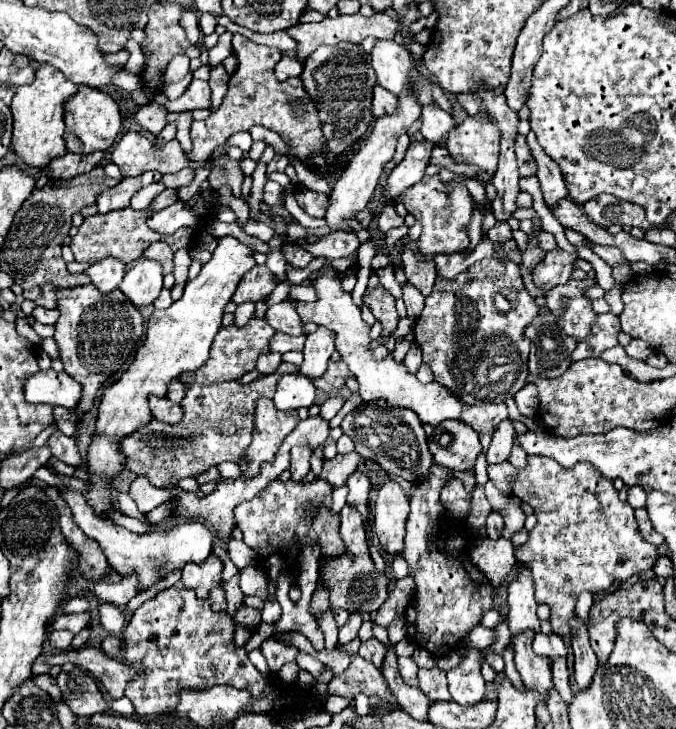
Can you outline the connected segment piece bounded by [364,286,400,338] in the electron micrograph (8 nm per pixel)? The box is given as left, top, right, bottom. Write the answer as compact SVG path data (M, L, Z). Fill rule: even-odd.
M382 286L366 288L364 304L370 308L374 318L382 324L382 338L392 336L398 326L398 320L400 320L398 312L394 308L394 296L388 290L384 290Z

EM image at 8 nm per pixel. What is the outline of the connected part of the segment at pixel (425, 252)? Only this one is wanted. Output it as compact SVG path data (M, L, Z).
M438 175L424 177L418 184L404 190L396 198L388 198L388 204L396 204L396 202L402 202L406 210L422 224L422 234L416 242L418 244L416 254L430 258L436 254L454 254L454 252L462 252L468 248L470 244L468 224L470 224L470 216L474 210L474 202L466 186L448 188L446 184L442 184Z

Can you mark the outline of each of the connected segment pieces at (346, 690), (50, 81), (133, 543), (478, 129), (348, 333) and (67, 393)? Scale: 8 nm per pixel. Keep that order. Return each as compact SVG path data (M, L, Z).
M352 654L352 664L346 672L332 678L332 682L328 684L328 694L344 698L356 698L358 694L366 696L376 694L382 702L388 704L390 712L400 710L400 704L392 696L382 672L376 666L368 664L364 658L360 658L358 654Z
M42 64L36 70L36 80L30 86L20 86L14 100L12 100L12 118L14 118L14 130L12 130L12 144L10 148L22 158L26 166L44 168L54 158L60 158L66 154L64 148L64 102L68 96L76 94L78 86L64 78L62 72L56 72L54 68L46 68Z
M60 490L60 494L64 496L64 502L70 506L72 510L72 520L74 524L92 540L96 540L100 544L100 550L104 552L104 556L108 558L110 566L120 572L120 576L128 576L132 570L136 570L138 574L138 586L142 590L150 588L152 584L156 584L160 578L164 578L166 574L182 568L188 562L194 564L202 564L210 554L212 554L212 532L206 524L200 522L184 522L168 532L148 532L148 534L134 534L110 520L100 520L96 514L92 514L92 508L88 508L84 496L80 492L74 490Z
M466 116L462 124L458 124L450 136L446 148L454 156L456 162L474 164L484 170L480 178L476 178L478 184L486 184L498 164L498 142L500 142L500 130L496 122L486 116Z
M330 266L322 268L322 276L316 280L316 290L318 290L318 302L314 302L314 304L296 302L294 304L296 312L302 316L302 322L316 322L316 324L326 326L326 328L336 332L336 350L340 352L342 360L348 364L350 372L356 376L356 380L360 384L360 398L364 402L384 398L392 406L402 406L402 408L414 410L420 416L422 424L438 424L440 420L460 416L462 402L458 398L452 398L444 390L442 384L438 384L438 382L432 382L432 384L418 382L416 376L408 374L404 364L396 364L392 360L392 356L388 356L382 362L372 360L372 352L368 350L368 342L370 342L368 332L370 332L370 328L362 320L360 308L354 306L352 296L342 292L340 280L336 278L336 272Z
M52 368L38 370L24 382L24 394L32 404L74 408L80 400L80 392L82 388L72 380L72 376L66 372L54 372Z

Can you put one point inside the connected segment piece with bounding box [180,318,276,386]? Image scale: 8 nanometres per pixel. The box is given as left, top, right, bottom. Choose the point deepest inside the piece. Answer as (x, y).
(235, 351)

